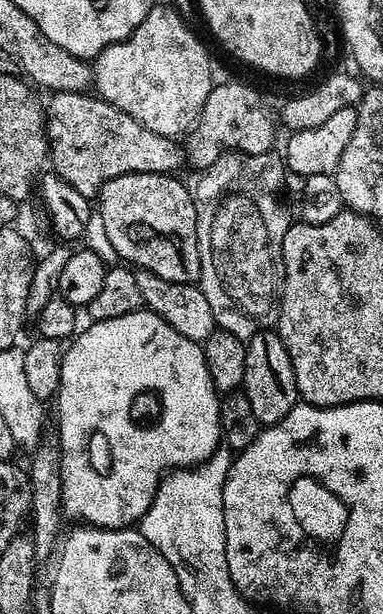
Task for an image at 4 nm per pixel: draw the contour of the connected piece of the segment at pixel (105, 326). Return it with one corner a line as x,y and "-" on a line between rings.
143,308
136,312
128,312
128,316
116,316
116,320
90,322
87,327
82,335
79,333
69,343
71,346
65,347
62,355
60,384
56,395
56,403
58,402
58,439
56,442
61,453
62,513
67,519
75,518
74,522
78,524
104,529
127,529
141,523
144,512
148,512
158,491
158,485
162,483
167,472
199,466
214,455
214,449
222,442
220,394
214,388
214,381
208,372
208,364
204,360
201,345
181,335
176,328
172,328
171,324
166,323
153,311

